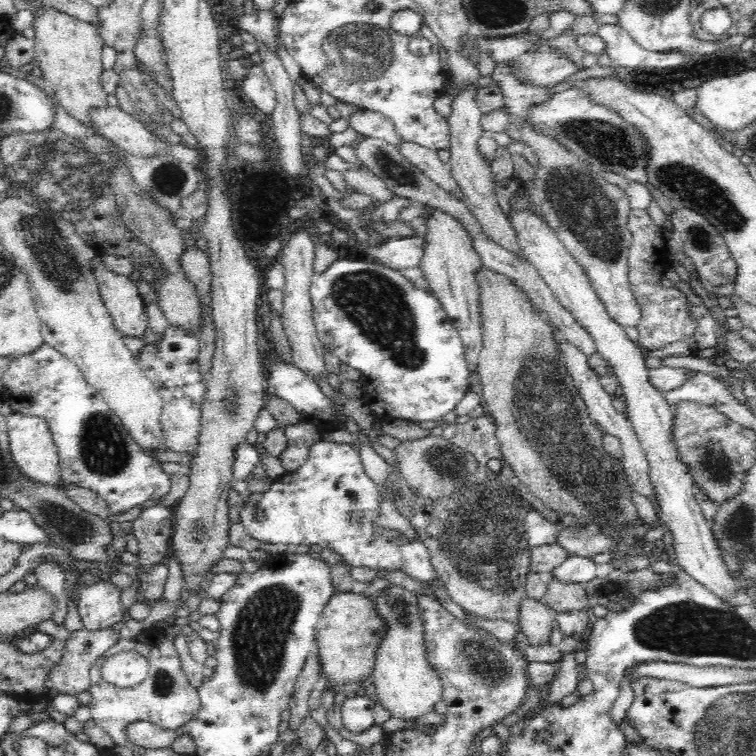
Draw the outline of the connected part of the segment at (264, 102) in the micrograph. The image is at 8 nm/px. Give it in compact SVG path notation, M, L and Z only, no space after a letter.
M249 63L249 71L246 78L239 83L243 93L251 100L253 105L266 115L270 115L275 109L276 92L271 87L271 82L266 76L261 65Z

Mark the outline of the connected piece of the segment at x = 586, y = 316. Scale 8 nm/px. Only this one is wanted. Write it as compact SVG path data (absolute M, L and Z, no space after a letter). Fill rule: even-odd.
M511 210L509 220L518 235L518 242L524 251L525 260L536 268L556 300L592 337L596 352L606 360L610 371L614 372L618 379L620 385L618 395L626 404L626 411L623 414L630 421L650 467L650 481L652 481L652 491L656 497L654 503L659 521L669 527L673 534L673 543L668 550L677 556L675 564L678 564L696 581L714 591L718 597L725 600L725 594L728 593L730 601L735 603L738 599L733 592L739 585L738 580L729 575L718 553L717 544L713 540L710 524L704 519L700 504L696 502L696 482L688 471L688 464L680 459L680 451L674 441L677 410L668 403L667 392L654 387L650 381L651 369L646 365L648 351L628 337L624 327L610 317L606 305L598 298L584 269L571 254L568 254L554 231L545 225L542 216L536 216L530 212L516 213Z

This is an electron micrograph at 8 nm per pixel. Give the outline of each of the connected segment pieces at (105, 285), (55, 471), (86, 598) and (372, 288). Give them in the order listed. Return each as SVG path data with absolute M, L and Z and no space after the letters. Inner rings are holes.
M101 255L92 262L98 279L100 294L113 318L115 327L124 335L142 338L148 324L147 304L130 276L122 276L106 270Z
M10 414L7 418L9 427L10 453L20 467L22 473L27 478L32 478L37 482L48 484L49 486L58 485L62 482L60 455L58 445L54 441L48 422L35 415Z
M102 582L82 590L79 590L75 583L70 598L78 608L84 627L98 630L122 621L124 618L124 608L120 601L122 590L124 588L118 588L112 582ZM76 593L80 595L78 600L73 598Z
M347 256L334 260L324 272L312 275L309 295L318 338L329 350L334 350L342 364L356 368L370 384L366 403L377 418L414 423L440 421L455 411L458 402L470 391L472 373L456 327L435 295L417 288L402 270L376 260L350 260Z

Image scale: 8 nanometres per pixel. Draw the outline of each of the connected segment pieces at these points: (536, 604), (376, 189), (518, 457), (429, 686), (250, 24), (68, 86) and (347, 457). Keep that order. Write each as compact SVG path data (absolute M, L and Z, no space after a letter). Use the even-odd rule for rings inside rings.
M528 594L519 602L519 626L532 644L549 642L557 612Z
M347 167L345 172L342 172L342 176L346 183L356 188L360 194L366 194L366 196L370 196L371 200L376 200L380 204L398 198L398 195L396 196L396 193L390 190L385 182L372 172L367 173Z
M483 267L478 272L478 283L480 283L480 312L483 328L483 347L479 356L479 366L477 367L480 381L483 385L482 392L482 404L486 408L486 411L490 413L490 416L494 419L497 427L498 441L502 443L502 454L508 462L512 462L516 474L520 476L520 480L532 488L532 492L546 504L547 507L552 509L558 509L566 514L584 517L584 520L588 522L582 522L582 525L594 525L596 528L604 532L614 532L616 526L624 524L624 522L630 522L632 518L636 518L636 508L634 504L630 502L630 496L626 492L626 482L624 482L625 474L623 473L622 461L613 460L611 456L608 456L603 451L602 437L603 433L596 427L596 424L590 419L586 404L580 399L580 394L577 393L576 388L572 385L572 378L568 377L568 373L564 369L564 365L561 363L560 358L557 357L556 346L553 345L553 332L549 323L545 321L544 315L536 314L533 310L532 301L528 299L528 295L524 293L518 286L514 286L512 280Z
M376 577L367 583L362 593L374 598L372 601L383 614L384 619L389 622L387 638L384 638L379 650L376 650L372 672L375 686L373 697L380 702L384 710L390 712L392 718L418 720L430 714L434 710L434 704L440 702L443 686L425 659L425 648L421 638L424 625L415 593L402 586L390 585L390 581L384 577Z
M257 10L256 12L247 14L244 13L241 16L237 17L236 25L242 30L246 30L248 34L252 34L255 36L255 42L261 44L261 46L265 46L272 54L279 57L278 54L278 41L277 38L277 31L274 31L274 28L277 24L277 16L274 10Z
M42 8L36 12L36 18L33 23L35 32L35 62L42 70L42 77L48 82L51 87L52 93L55 95L59 105L70 115L75 118L82 126L84 126L93 135L98 134L96 123L91 117L92 110L100 110L108 108L109 94L103 89L102 86L102 61L100 55L102 48L104 48L104 41L100 37L96 27L86 22L76 21L66 14L58 13L53 9Z
M320 440L312 444L308 460L295 471L287 472L280 479L274 480L266 492L254 492L242 498L240 502L240 524L246 528L246 534L254 540L266 544L308 545L311 548L323 549L332 547L338 551L342 560L352 566L362 566L378 570L402 570L416 580L428 580L434 586L443 582L431 561L430 551L421 541L407 542L403 533L398 538L388 536L386 526L374 526L375 516L379 513L380 494L374 483L363 469L359 451L353 446L336 444Z

